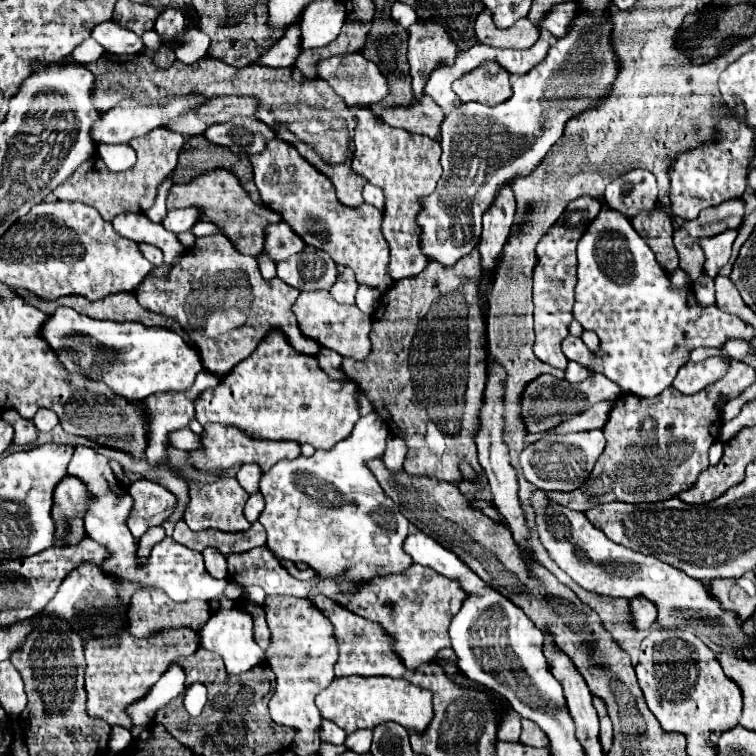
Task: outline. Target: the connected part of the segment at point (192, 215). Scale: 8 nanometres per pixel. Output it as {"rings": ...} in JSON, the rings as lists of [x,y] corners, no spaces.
{"rings":[[[192,205],[192,207],[182,207],[182,209],[168,211],[162,224],[172,233],[184,233],[184,231],[192,231],[192,227],[196,223],[200,223],[200,219],[202,219],[200,209],[196,209]]]}

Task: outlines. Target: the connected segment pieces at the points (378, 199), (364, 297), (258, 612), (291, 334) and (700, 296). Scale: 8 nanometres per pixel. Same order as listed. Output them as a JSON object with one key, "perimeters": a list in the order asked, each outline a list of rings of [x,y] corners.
{"perimeters":[[[[366,185],[364,187],[364,201],[366,203],[370,203],[370,205],[374,205],[376,209],[384,209],[384,193],[382,193],[382,189],[376,189],[374,185]]],[[[360,285],[356,293],[356,307],[364,313],[374,313],[374,305],[378,299],[380,299],[378,289],[368,289],[368,285]]],[[[250,602],[244,604],[244,609],[252,613],[252,617],[254,617],[254,635],[256,635],[258,645],[260,645],[262,649],[268,649],[268,645],[272,643],[272,635],[270,635],[268,623],[266,623],[266,613],[264,613],[264,609]]],[[[224,235],[198,237],[196,245],[192,249],[188,249],[188,253],[184,255],[184,261],[174,265],[166,279],[144,277],[144,281],[136,287],[134,293],[136,293],[138,303],[144,309],[150,309],[154,313],[172,317],[172,319],[176,319],[182,325],[182,329],[188,333],[188,337],[196,343],[196,349],[198,349],[198,353],[202,357],[204,369],[208,369],[214,375],[224,375],[234,365],[238,365],[238,361],[244,361],[256,349],[256,345],[264,339],[264,335],[272,327],[284,331],[284,335],[288,337],[290,345],[298,353],[318,355],[320,349],[322,349],[322,345],[316,345],[316,341],[308,341],[308,337],[304,337],[300,333],[300,327],[296,325],[296,317],[292,313],[292,305],[294,305],[296,297],[300,295],[300,291],[292,289],[288,283],[280,281],[278,277],[266,281],[260,275],[256,259],[240,253],[232,245],[232,241],[228,241],[228,237],[224,237]]],[[[702,273],[696,281],[694,281],[694,293],[696,299],[700,301],[700,305],[710,305],[714,303],[714,279],[706,273]]]]}

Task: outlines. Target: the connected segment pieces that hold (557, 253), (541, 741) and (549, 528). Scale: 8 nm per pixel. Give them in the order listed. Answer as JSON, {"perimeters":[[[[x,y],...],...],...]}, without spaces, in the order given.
{"perimeters":[[[[578,197],[568,203],[566,211],[560,215],[556,225],[540,239],[536,247],[536,265],[534,265],[534,331],[536,331],[536,343],[534,343],[534,355],[556,367],[566,369],[568,359],[564,357],[560,343],[568,337],[568,325],[574,319],[572,305],[574,305],[574,287],[576,287],[576,243],[582,237],[584,229],[594,221],[594,217],[600,213],[602,205],[594,197]]],[[[522,719],[520,741],[530,747],[548,747],[548,737],[544,735],[544,731],[534,721],[528,721],[528,719]]],[[[544,491],[532,493],[532,509],[534,509],[534,523],[536,533],[540,535],[542,545],[550,553],[550,557],[558,563],[562,571],[566,571],[578,585],[588,591],[610,595],[610,597],[646,597],[658,609],[658,623],[662,627],[692,627],[698,635],[708,637],[712,643],[720,645],[722,649],[732,649],[740,653],[744,649],[752,649],[746,631],[742,629],[740,617],[736,613],[728,613],[722,609],[720,601],[716,601],[710,589],[684,571],[656,559],[650,555],[636,553],[628,547],[622,547],[610,541],[600,529],[596,529],[588,517],[580,511],[572,511],[560,503],[548,501]]]]}

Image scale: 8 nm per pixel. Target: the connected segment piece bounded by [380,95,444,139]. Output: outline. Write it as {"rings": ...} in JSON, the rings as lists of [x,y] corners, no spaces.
{"rings":[[[424,95],[420,101],[412,101],[408,109],[404,109],[404,105],[400,105],[400,109],[382,109],[380,117],[384,123],[392,127],[400,127],[410,133],[420,133],[420,135],[438,139],[444,113],[432,101],[432,97]]]}

